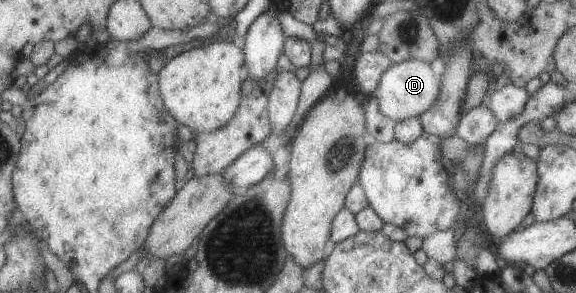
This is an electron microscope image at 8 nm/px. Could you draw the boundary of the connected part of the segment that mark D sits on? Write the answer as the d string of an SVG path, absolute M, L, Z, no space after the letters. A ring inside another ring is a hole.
M404 60L392 64L378 80L374 91L377 97L377 108L384 119L393 122L408 118L418 118L421 113L432 107L439 94L439 78L434 75L430 64L422 60Z

